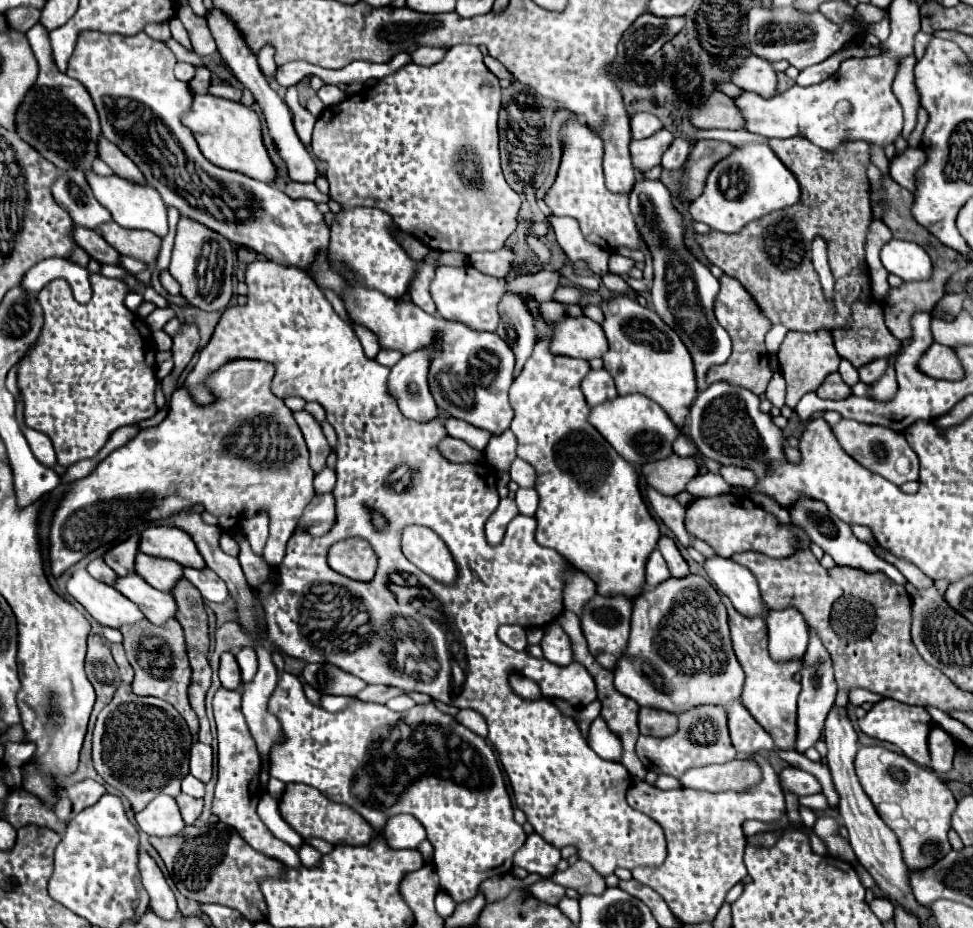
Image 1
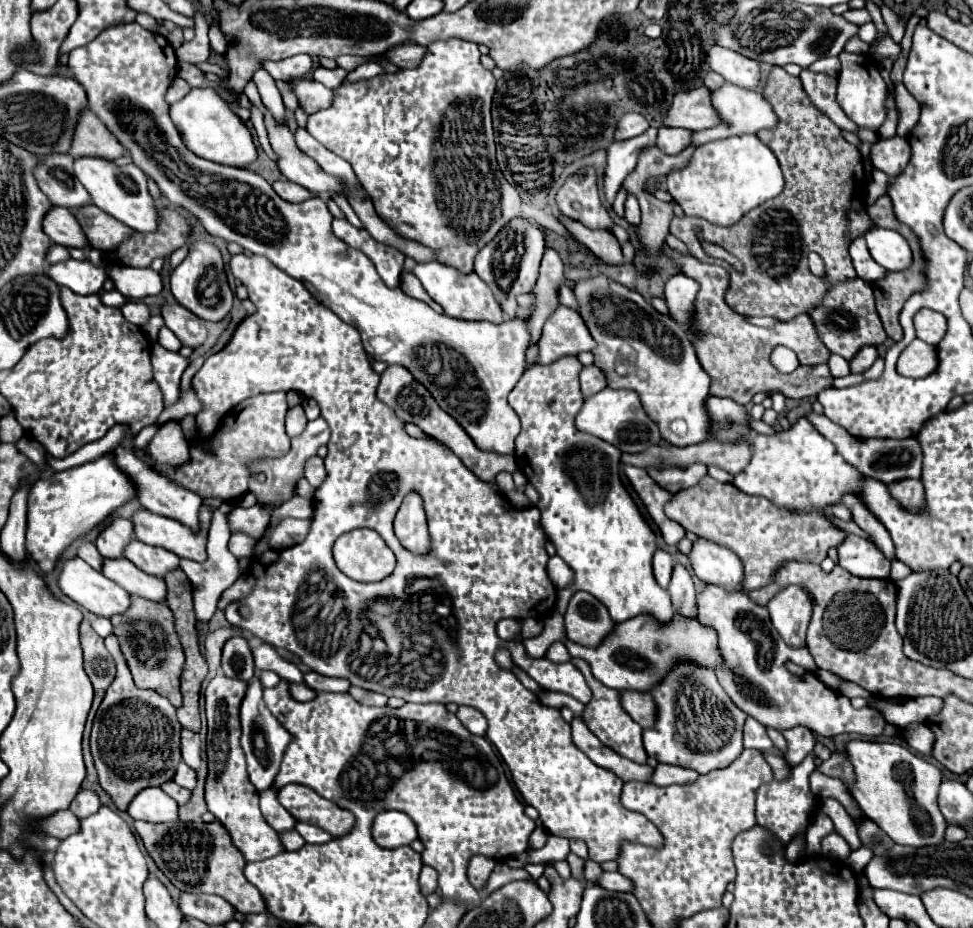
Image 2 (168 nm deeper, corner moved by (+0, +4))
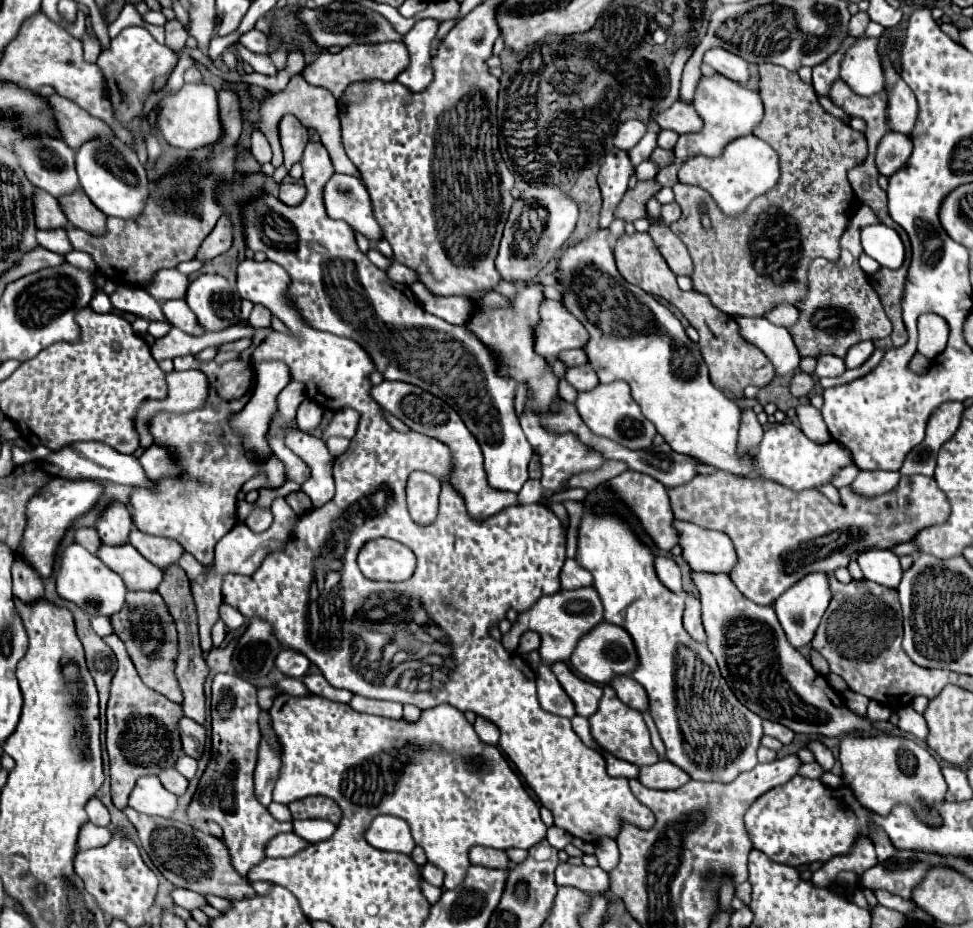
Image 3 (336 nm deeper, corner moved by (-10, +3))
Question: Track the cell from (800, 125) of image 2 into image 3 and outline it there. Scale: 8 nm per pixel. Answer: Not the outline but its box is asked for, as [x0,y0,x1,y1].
[675,64,867,316]

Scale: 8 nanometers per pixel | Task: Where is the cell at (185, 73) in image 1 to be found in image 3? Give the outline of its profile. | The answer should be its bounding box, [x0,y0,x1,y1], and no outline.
[279,116,309,172]

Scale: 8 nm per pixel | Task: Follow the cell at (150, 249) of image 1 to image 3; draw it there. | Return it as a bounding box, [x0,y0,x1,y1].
[61,190,105,234]

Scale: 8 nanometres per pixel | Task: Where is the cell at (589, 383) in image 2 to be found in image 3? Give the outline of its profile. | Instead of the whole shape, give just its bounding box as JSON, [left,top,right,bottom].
[565,364,599,392]

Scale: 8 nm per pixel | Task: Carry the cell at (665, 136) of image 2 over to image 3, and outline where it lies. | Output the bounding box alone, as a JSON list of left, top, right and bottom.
[657,130,679,150]

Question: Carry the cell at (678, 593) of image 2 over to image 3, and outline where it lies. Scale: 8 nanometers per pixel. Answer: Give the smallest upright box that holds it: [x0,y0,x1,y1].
[683,596,705,642]

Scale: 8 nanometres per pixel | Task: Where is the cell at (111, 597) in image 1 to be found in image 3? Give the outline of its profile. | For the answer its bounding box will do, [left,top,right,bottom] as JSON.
[55,542,127,616]

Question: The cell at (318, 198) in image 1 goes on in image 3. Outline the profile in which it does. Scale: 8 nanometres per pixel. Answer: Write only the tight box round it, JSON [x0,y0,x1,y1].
[279,184,305,206]

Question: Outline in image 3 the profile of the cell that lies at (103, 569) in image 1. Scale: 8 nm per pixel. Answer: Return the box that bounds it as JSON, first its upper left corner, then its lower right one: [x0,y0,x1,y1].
[75,528,101,554]

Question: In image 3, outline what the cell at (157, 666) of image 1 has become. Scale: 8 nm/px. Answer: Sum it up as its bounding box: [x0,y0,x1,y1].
[109,592,183,704]

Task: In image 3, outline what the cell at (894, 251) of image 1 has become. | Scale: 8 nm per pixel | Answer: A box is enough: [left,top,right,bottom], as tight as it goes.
[861,224,905,268]

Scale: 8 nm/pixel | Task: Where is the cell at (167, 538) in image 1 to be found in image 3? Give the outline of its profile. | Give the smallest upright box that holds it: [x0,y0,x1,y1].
[129,356,287,566]

